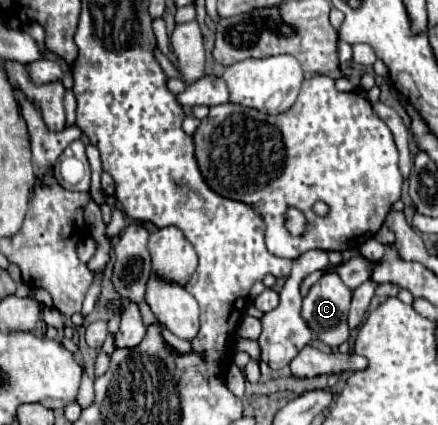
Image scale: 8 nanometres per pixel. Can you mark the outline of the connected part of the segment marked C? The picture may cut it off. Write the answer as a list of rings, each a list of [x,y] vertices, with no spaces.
[[[329,272],[303,298],[301,316],[323,344],[335,348],[349,338],[349,302],[351,290],[343,286],[337,274]]]

